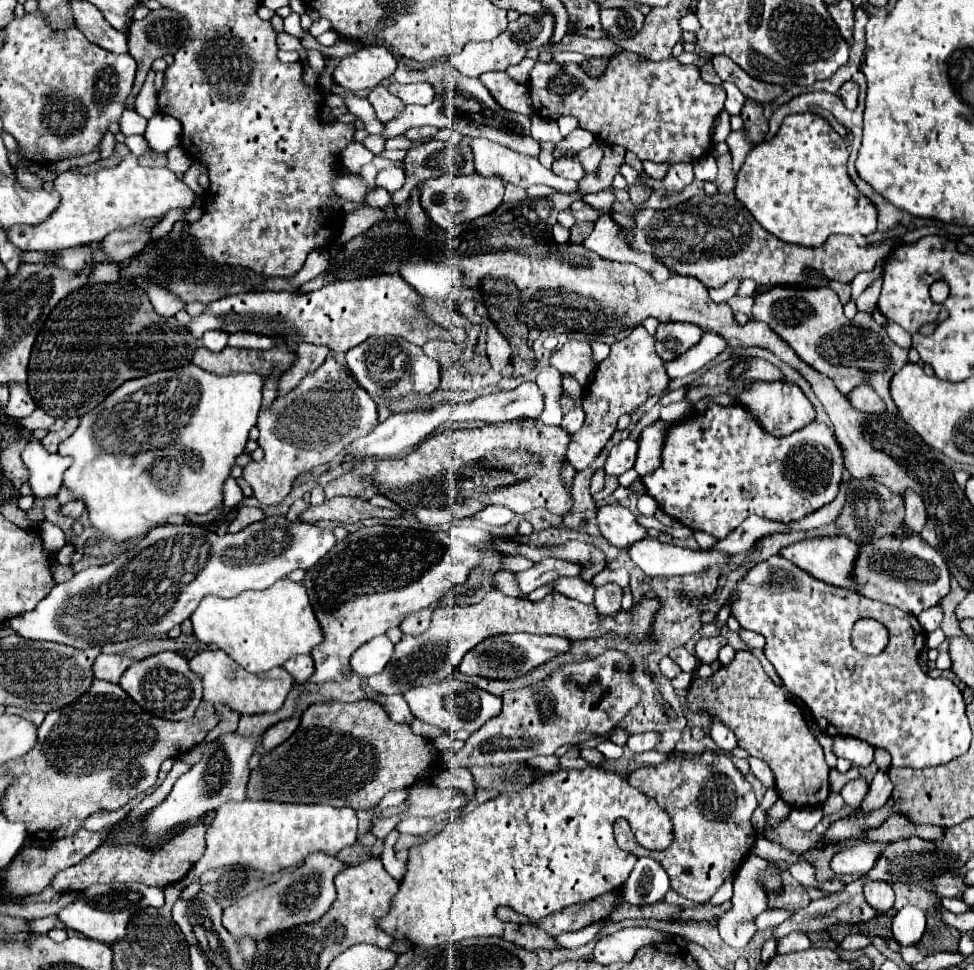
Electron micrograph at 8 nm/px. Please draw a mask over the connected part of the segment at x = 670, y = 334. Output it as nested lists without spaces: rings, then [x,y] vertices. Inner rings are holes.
[[[662,322],[654,334],[656,340],[656,354],[664,360],[670,362],[678,354],[690,350],[694,344],[700,342],[702,330],[696,324],[680,324],[680,322]]]

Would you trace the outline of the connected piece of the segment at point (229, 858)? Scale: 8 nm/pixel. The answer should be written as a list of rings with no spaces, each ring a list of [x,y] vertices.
[[[266,800],[226,802],[218,808],[210,828],[206,830],[208,848],[204,856],[182,878],[182,884],[190,886],[206,870],[220,866],[240,864],[252,866],[252,870],[260,870],[264,874],[276,874],[284,868],[304,864],[304,858],[312,852],[336,856],[342,848],[352,846],[358,840],[356,826],[358,820],[352,808],[334,808],[320,804],[282,804]]]

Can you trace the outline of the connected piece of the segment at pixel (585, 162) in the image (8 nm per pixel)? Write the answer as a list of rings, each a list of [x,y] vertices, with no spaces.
[[[594,140],[588,148],[580,150],[578,152],[578,162],[584,166],[586,172],[596,172],[600,160],[602,160],[602,142],[600,140]]]

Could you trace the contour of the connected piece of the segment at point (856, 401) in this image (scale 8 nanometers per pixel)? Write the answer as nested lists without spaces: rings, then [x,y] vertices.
[[[858,386],[856,390],[852,390],[852,394],[848,396],[852,406],[860,412],[886,412],[886,406],[882,402],[882,398],[870,388],[870,386]]]

